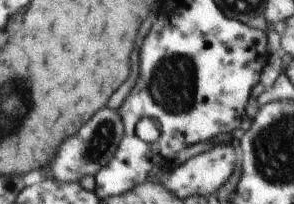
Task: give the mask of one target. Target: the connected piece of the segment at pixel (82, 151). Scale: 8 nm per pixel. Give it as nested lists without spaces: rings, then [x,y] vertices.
[[[111,109],[97,111],[91,121],[87,121],[77,135],[65,139],[57,147],[49,169],[51,176],[57,181],[78,183],[86,175],[95,175],[115,155],[119,142],[124,134],[124,125],[121,116]]]

